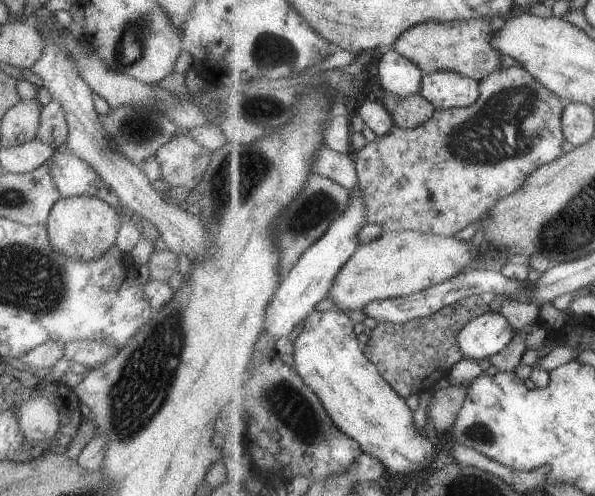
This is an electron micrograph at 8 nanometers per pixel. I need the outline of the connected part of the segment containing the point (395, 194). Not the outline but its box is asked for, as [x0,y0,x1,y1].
[354,65,568,236]

